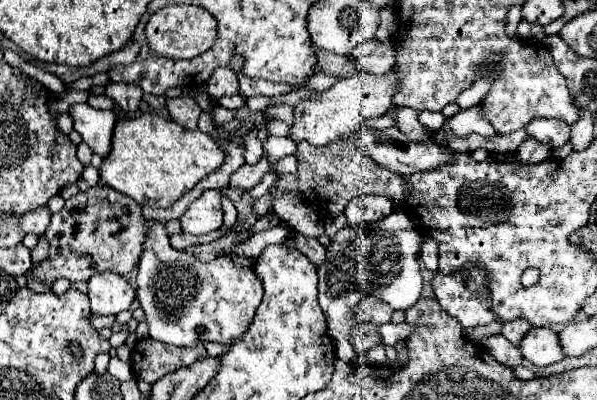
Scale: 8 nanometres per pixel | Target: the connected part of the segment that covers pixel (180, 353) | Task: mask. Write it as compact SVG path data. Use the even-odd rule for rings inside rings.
M153 338L137 340L131 352L131 366L139 380L155 384L165 374L175 372L181 366L189 366L201 358L219 358L227 352L225 344L215 342L199 342L193 348L179 348L171 344L163 344Z

